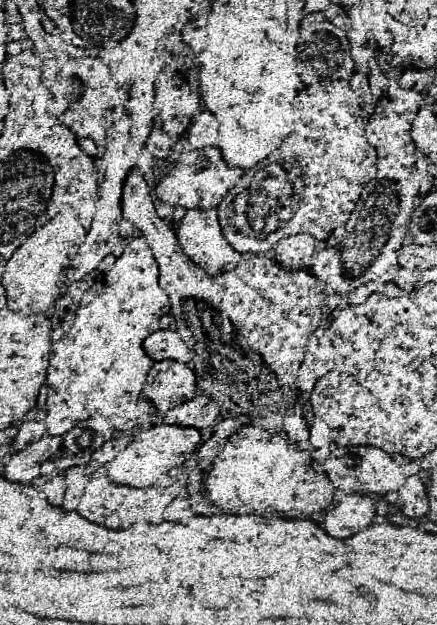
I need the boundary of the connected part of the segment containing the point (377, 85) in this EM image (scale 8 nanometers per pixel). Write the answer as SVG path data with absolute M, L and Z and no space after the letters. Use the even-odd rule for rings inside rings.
M370 72L368 78L370 78L370 92L372 92L374 96L380 96L380 94L388 88L388 78L382 76L382 74L374 74L374 72Z

